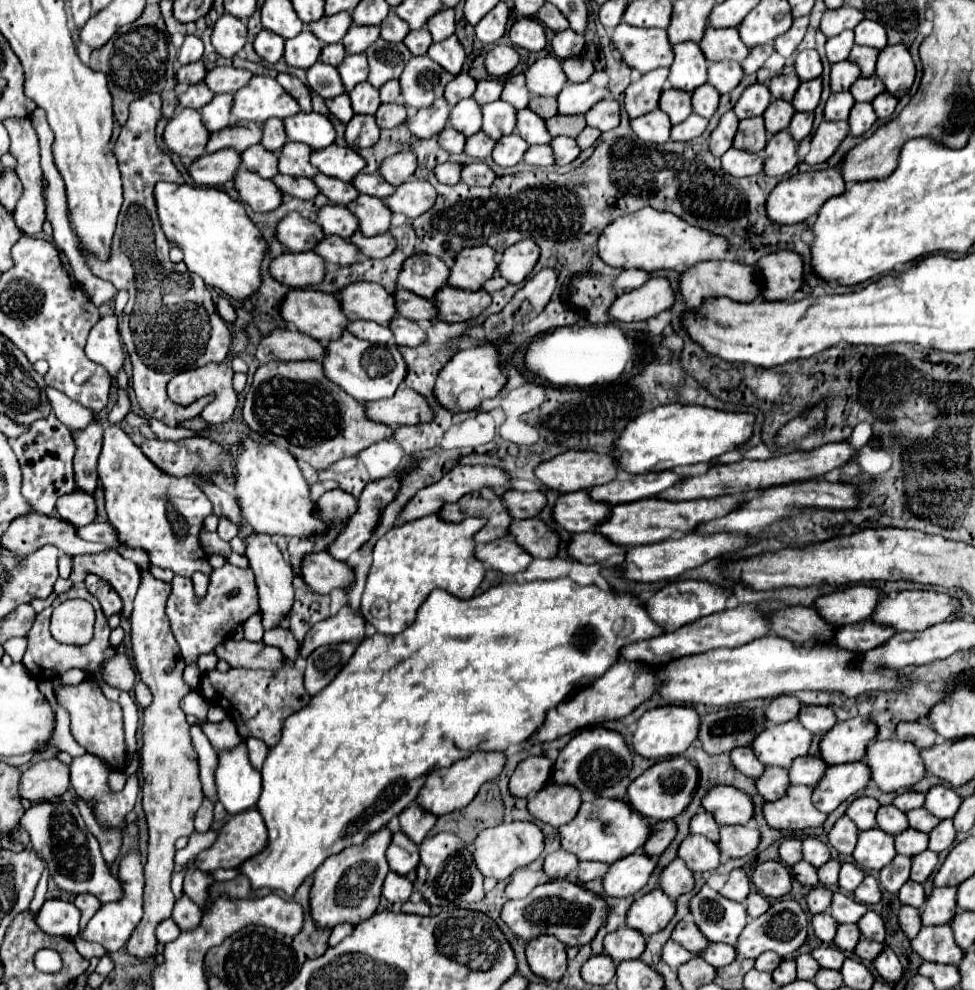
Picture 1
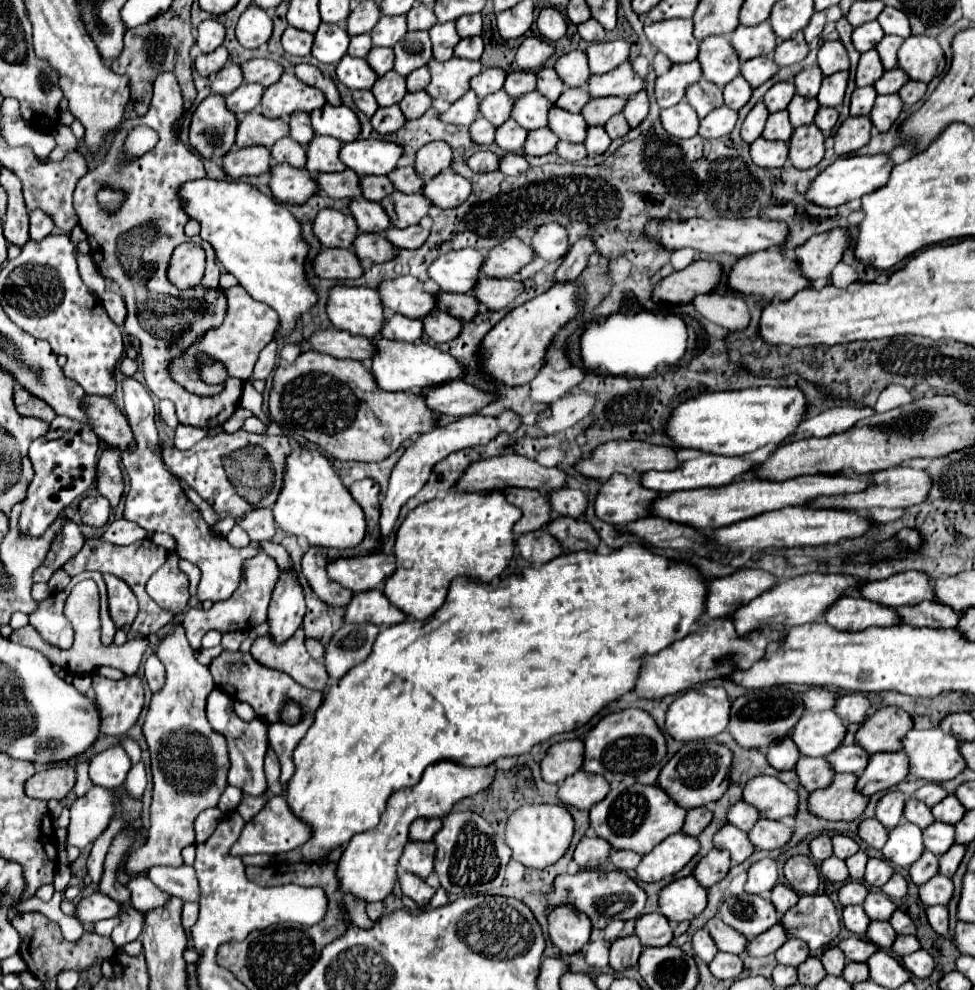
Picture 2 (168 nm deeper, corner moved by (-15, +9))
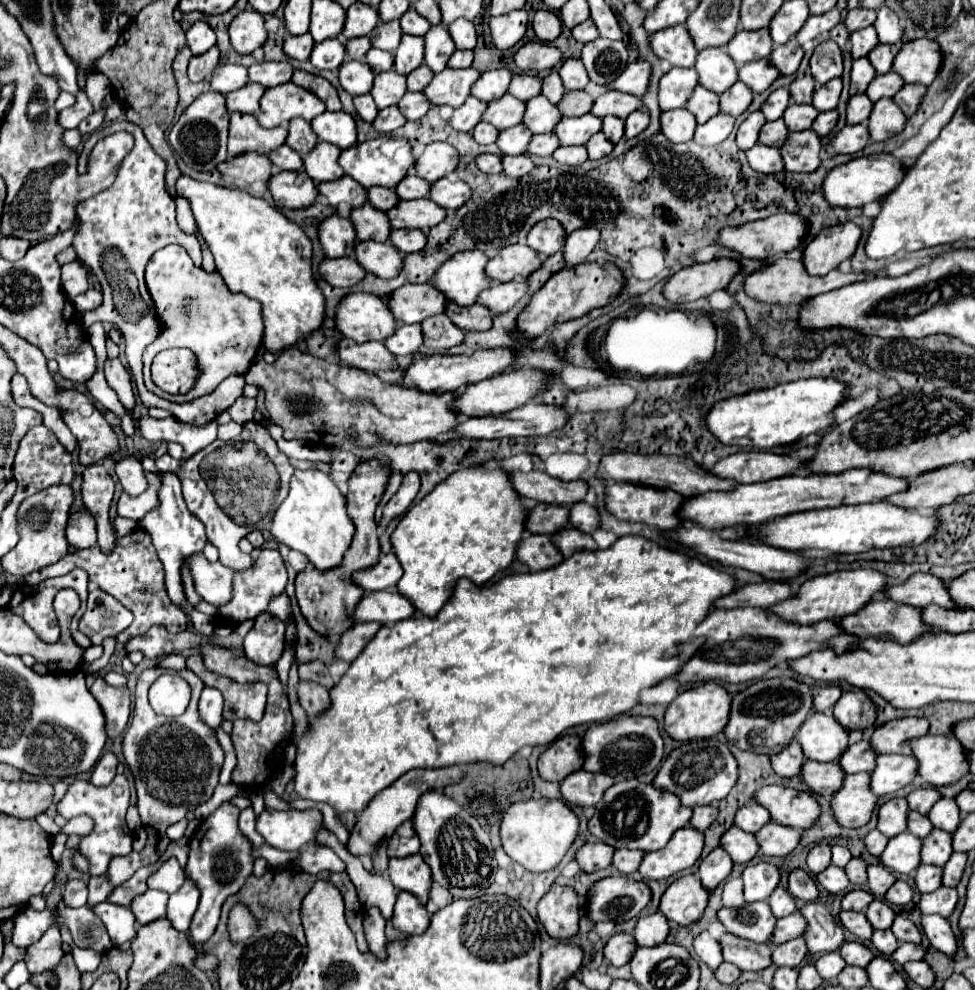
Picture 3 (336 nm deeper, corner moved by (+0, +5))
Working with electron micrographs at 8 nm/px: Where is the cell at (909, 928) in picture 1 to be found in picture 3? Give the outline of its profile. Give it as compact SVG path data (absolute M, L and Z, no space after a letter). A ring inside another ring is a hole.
M921 915L921 925L923 925L923 931L925 935L929 937L929 943L949 955L949 957L955 957L957 953L957 937L949 925L949 921L941 915Z

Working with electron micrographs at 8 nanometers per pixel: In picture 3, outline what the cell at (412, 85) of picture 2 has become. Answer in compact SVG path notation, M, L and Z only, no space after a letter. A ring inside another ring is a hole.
M421 65L419 69L415 69L413 73L407 75L407 89L409 89L409 91L423 91L423 89L431 83L433 75L435 75L435 73L429 71L427 65Z

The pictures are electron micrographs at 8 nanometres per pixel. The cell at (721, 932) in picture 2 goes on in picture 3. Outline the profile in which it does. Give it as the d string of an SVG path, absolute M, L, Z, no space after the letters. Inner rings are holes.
M727 933L721 937L721 947L723 947L725 961L741 967L743 971L763 971L773 963L771 961L771 953L773 953L771 945L745 941L741 937Z

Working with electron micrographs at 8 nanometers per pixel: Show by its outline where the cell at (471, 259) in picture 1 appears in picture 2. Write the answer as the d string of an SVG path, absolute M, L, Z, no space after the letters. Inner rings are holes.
M510 237L488 253L488 257L484 259L482 273L488 277L512 277L534 257L536 255L532 253L532 247L528 247L516 237Z

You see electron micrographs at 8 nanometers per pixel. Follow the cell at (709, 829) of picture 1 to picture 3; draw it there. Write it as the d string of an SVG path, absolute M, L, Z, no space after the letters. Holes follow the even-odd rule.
M749 803L747 807L739 809L737 817L735 817L735 825L749 833L757 833L769 821L771 821L769 811L765 807L759 807L759 803Z

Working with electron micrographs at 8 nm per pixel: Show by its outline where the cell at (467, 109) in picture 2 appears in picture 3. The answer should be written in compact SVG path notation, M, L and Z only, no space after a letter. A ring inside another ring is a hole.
M469 97L459 109L455 109L451 117L451 125L457 131L473 131L473 127L481 121L481 115L485 113L487 103L479 101L477 97Z

